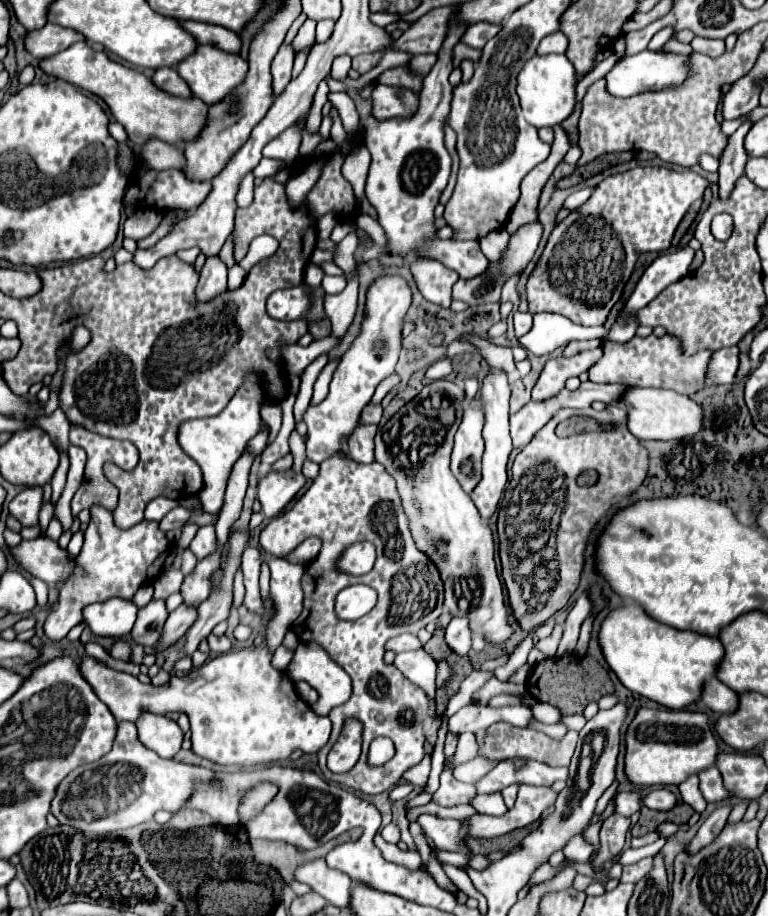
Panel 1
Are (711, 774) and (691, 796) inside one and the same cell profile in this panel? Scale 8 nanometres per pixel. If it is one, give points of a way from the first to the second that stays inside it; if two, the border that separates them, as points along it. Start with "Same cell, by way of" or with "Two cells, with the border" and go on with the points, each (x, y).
Two cells, with the border (698, 775), (700, 780), (699, 788), (701, 794), (703, 795), (703, 798), (705, 798), (707, 803)

